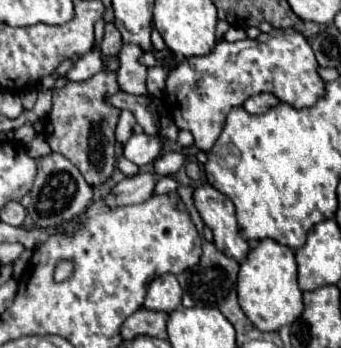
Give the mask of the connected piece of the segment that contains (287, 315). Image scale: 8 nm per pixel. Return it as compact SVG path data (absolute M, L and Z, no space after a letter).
M262 239L252 245L250 257L240 265L238 281L238 303L252 325L260 331L278 331L284 325L292 325L302 315L302 291L296 281L296 259L294 251L272 239Z

